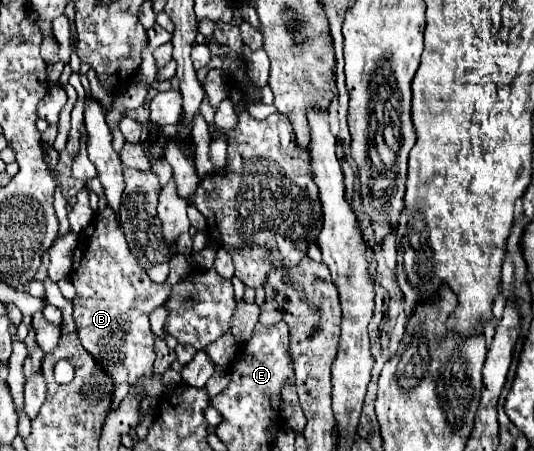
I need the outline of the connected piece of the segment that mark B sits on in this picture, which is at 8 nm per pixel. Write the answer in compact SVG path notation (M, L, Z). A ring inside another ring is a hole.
M106 207L102 213L96 213L92 223L80 233L74 251L74 271L70 275L70 281L76 287L74 321L84 349L88 349L88 353L92 353L96 361L112 373L116 385L124 381L132 385L138 377L148 377L152 371L154 333L148 317L156 307L168 301L172 285L192 273L192 261L188 261L186 255L176 253L172 257L168 281L158 285L150 281L148 273L144 273L140 265L136 265L136 257L128 253L128 243L116 227L120 227L116 225L116 215ZM128 279L130 293L126 293Z

